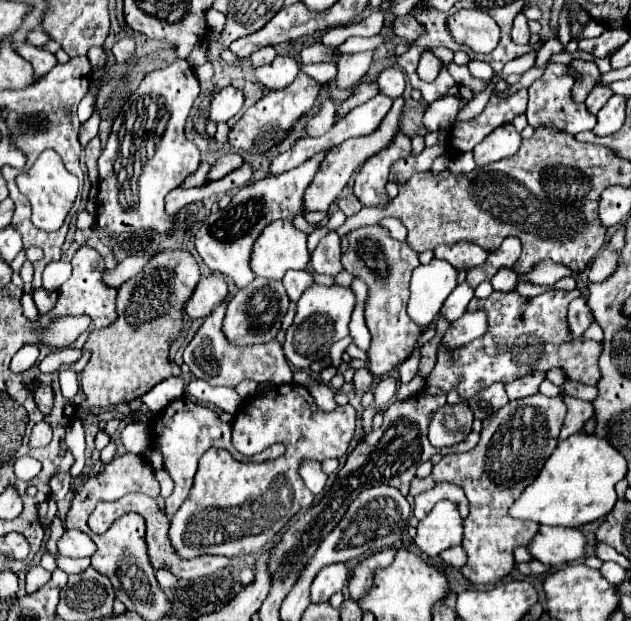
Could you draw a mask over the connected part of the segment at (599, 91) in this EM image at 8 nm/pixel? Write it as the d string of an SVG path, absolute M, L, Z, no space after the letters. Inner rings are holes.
M595 86L595 88L589 92L587 100L585 100L587 110L589 110L591 114L597 114L611 96L613 96L613 92L611 92L609 86Z

